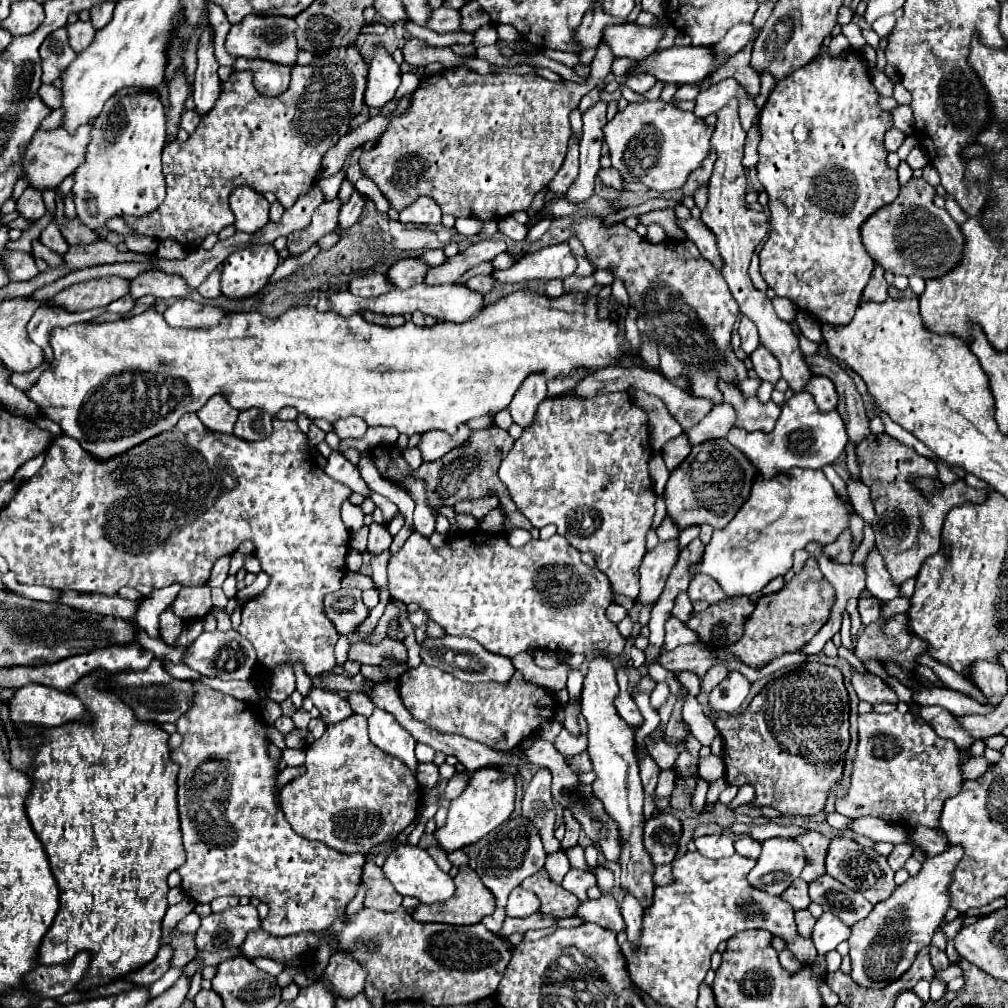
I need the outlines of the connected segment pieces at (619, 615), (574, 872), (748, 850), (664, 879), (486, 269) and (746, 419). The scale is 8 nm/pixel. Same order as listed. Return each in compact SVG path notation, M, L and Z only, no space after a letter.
M611 603L609 607L607 607L607 619L611 621L611 623L619 623L619 621L623 621L623 617L627 615L627 611L625 611L625 607L621 607L621 605L617 605L617 603Z
M571 867L569 873L563 877L563 883L561 883L561 885L563 885L567 891L575 893L581 903L585 903L585 901L589 899L589 897L587 897L587 889L595 885L595 875Z
M743 837L735 843L735 851L743 857L749 857L749 859L757 859L759 857L759 851L761 851L761 843L751 839L751 837Z
M655 865L653 881L655 881L657 885L661 885L661 887L675 883L675 877L673 877L673 873L671 873L671 865L665 865L665 867L657 867L657 865Z
M484 262L475 267L472 267L461 277L461 281L459 281L459 285L465 285L465 283L475 275L489 275L494 270L491 262Z
M721 383L719 389L723 389L725 403L733 405L737 411L737 423L735 423L737 427L747 429L747 431L757 431L757 429L771 431L775 427L781 409L773 401L759 403L757 397L743 399L741 391L735 385Z

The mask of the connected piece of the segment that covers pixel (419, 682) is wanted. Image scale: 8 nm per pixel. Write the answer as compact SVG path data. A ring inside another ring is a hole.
M421 663L417 669L407 669L399 675L399 695L405 709L427 727L447 733L463 735L467 739L485 743L495 749L513 749L521 739L535 735L539 721L551 719L555 711L555 697L537 685L523 681L519 673L511 683L463 683L439 667Z

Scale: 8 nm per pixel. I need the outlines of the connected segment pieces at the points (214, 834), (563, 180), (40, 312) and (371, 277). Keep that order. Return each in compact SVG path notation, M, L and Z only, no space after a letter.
M195 681L195 687L199 687L199 691L195 691L193 705L175 723L177 731L183 735L183 743L179 749L171 751L171 759L181 767L177 777L177 799L187 853L187 861L179 869L183 891L195 903L211 903L223 895L257 897L269 905L267 933L275 937L303 931L325 931L343 917L347 903L357 895L359 871L365 863L365 855L343 855L325 843L299 837L285 821L283 811L275 805L275 777L279 769L267 755L269 739L265 735L259 709L199 681Z
M572 134L568 142L565 160L556 176L549 183L549 188L556 195L566 195L568 188L575 181L579 172L579 143Z
M39 307L33 315L33 319L29 321L29 339L39 345L41 349L45 349L49 345L49 333L55 327L67 327L79 321L89 321L95 319L107 311L107 307L95 308L87 311L87 313L79 313L79 315L69 315L67 311L51 311L51 307Z
M369 271L367 275L357 275L355 279L349 281L349 291L359 297L375 297L391 291L391 283L387 283L385 275Z

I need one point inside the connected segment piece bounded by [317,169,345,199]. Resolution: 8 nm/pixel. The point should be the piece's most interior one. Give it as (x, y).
(330, 186)

